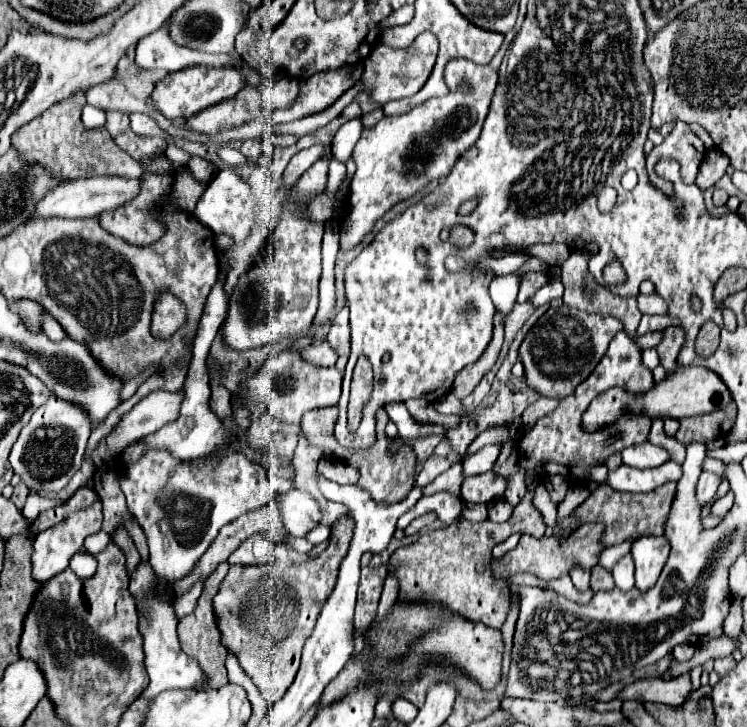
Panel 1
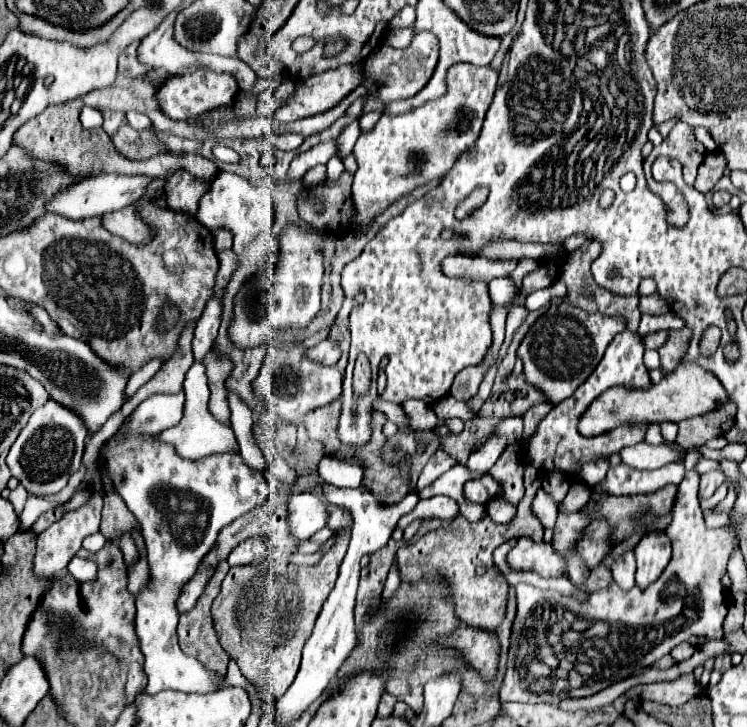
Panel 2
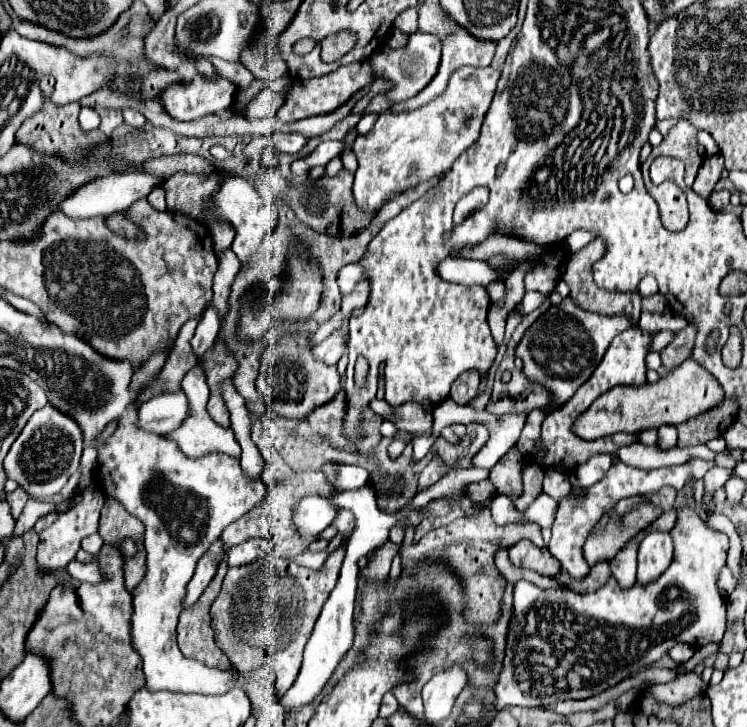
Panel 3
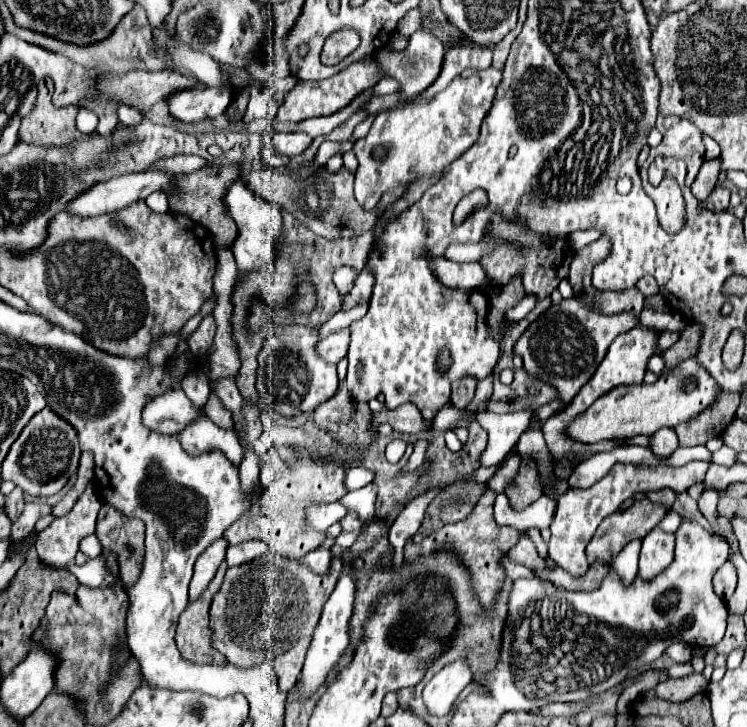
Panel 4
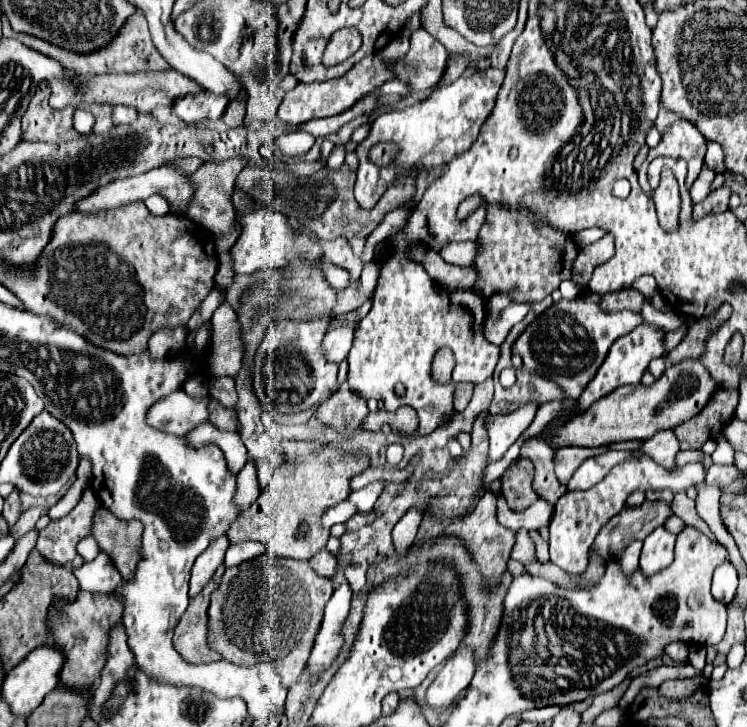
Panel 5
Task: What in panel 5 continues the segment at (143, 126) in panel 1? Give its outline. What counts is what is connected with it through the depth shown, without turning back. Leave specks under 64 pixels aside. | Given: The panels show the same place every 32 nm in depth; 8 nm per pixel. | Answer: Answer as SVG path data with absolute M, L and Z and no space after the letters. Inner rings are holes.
M112 106L112 122L114 126L128 124L136 120L136 110L130 106Z

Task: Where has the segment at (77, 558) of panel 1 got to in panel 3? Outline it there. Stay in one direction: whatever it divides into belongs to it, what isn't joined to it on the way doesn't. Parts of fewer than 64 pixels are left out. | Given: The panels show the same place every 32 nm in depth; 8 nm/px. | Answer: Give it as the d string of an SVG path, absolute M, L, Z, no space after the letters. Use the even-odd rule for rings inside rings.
M74 559L68 564L66 570L70 572L74 578L78 578L80 582L88 582L88 584L98 584L98 582L102 582L102 570L98 568L98 560L81 563Z

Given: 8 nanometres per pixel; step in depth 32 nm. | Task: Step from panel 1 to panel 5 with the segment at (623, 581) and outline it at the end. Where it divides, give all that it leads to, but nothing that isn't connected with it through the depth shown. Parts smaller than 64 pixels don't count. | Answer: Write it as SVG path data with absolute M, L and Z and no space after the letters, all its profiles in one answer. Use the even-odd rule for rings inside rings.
M634 540L632 544L628 544L628 548L624 550L624 554L618 558L620 566L624 566L626 574L632 574L632 570L638 568L638 560L640 560L640 550L642 550L642 542Z

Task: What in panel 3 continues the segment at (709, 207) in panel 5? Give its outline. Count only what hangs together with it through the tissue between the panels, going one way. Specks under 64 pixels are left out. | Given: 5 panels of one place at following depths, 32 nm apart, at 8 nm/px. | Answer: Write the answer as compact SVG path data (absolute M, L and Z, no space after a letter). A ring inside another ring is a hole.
M714 190L712 196L708 198L708 206L712 210L722 210L722 208L728 206L728 202L730 202L730 192L728 190Z

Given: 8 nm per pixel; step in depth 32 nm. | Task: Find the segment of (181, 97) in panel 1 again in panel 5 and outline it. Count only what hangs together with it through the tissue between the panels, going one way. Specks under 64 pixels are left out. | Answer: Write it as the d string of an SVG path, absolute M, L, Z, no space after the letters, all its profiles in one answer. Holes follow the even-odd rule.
M202 92L200 96L182 98L180 102L176 102L176 106L172 106L172 110L186 124L200 124L208 120L218 120L224 114L226 106L228 102L224 102L224 98Z

